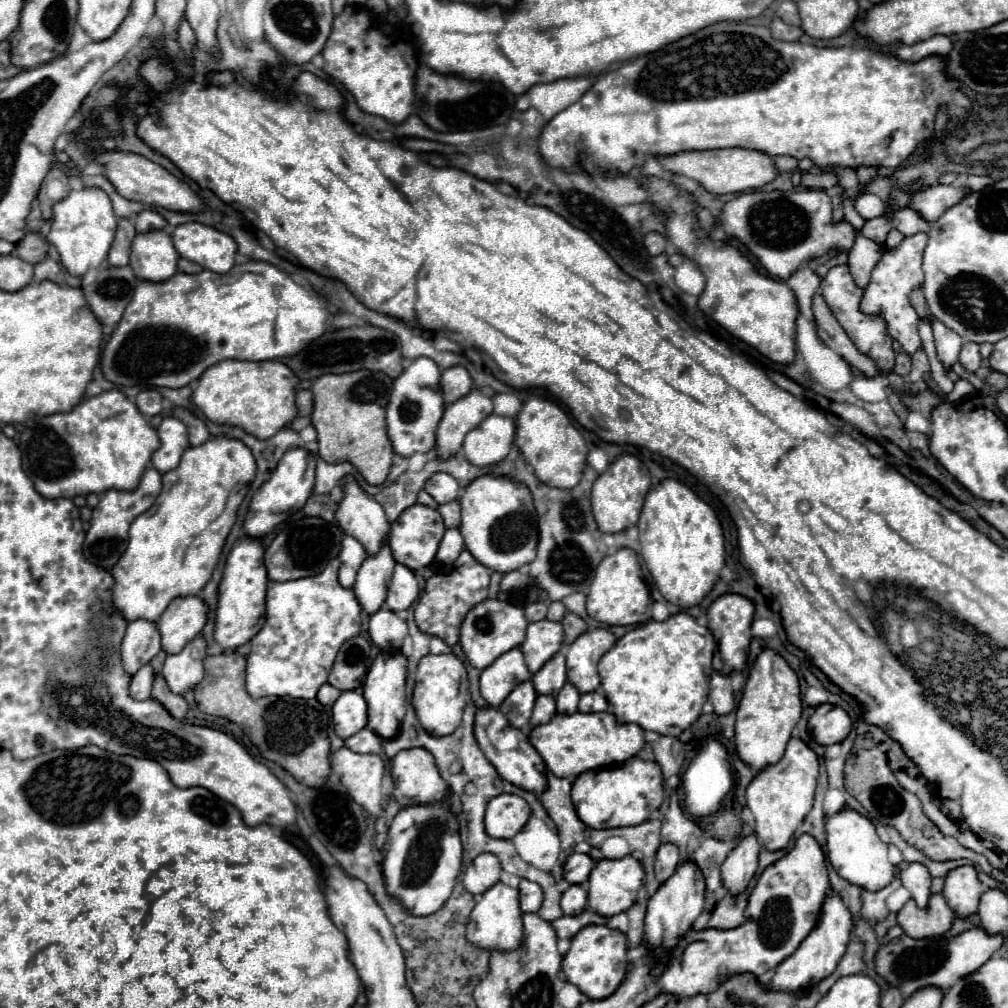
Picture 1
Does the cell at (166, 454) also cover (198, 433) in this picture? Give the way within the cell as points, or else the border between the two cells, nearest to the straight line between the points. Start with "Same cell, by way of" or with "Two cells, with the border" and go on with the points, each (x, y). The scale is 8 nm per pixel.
Two cells, with the border (171, 413), (176, 418), (179, 418), (187, 426), (190, 447)

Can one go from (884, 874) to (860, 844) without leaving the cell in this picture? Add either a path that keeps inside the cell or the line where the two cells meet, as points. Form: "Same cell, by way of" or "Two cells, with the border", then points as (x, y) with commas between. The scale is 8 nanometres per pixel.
Same cell, by way of (871, 874)

